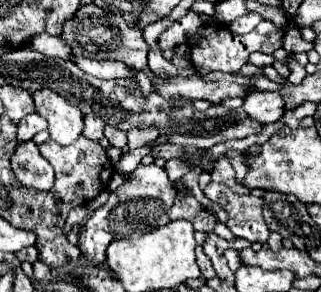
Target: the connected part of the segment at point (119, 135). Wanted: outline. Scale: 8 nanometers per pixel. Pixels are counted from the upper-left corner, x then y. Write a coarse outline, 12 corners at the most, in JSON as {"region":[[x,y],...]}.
{"region":[[106,125],[104,137],[118,149],[126,147],[126,133]]}

